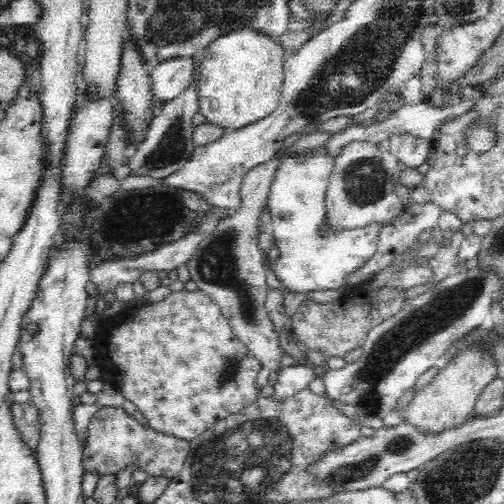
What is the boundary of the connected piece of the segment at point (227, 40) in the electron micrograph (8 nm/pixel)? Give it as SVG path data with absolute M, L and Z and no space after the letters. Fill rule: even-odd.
M252 27L230 29L203 50L198 106L205 120L237 129L268 116L278 106L283 87L284 48L273 36Z

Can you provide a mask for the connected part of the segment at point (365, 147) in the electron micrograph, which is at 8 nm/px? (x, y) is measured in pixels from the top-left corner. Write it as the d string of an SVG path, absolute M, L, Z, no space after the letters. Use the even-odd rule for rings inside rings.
M354 141L343 146L344 148L341 149L339 156L334 159L325 194L326 214L328 215L330 227L333 229L351 229L365 227L373 222L390 222L406 208L398 195L397 183L392 179L399 161L390 153L388 145L388 143Z

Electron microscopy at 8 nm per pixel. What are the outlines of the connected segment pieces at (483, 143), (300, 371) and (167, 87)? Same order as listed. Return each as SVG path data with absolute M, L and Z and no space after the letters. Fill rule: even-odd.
M478 115L469 125L463 128L461 134L463 147L476 155L493 150L496 146L496 127L492 117Z
M308 365L288 366L279 370L279 378L274 384L274 394L276 399L294 397L301 391L308 388L310 382L317 376L313 367Z
M190 56L166 59L150 67L151 93L155 107L162 102L174 100L189 85L192 74Z

